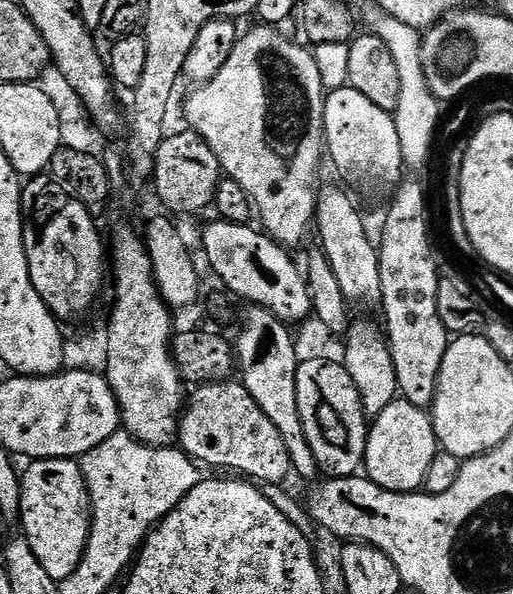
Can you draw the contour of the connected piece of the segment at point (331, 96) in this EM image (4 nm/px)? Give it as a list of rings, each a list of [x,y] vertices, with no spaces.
[[[341,86],[324,97],[323,135],[328,159],[330,162],[332,160],[340,178],[352,187],[349,187],[352,191],[359,190],[367,196],[373,196],[379,188],[393,183],[396,185],[402,181],[401,174],[405,163],[394,115],[390,111],[378,108],[373,101],[366,99],[352,86]]]

